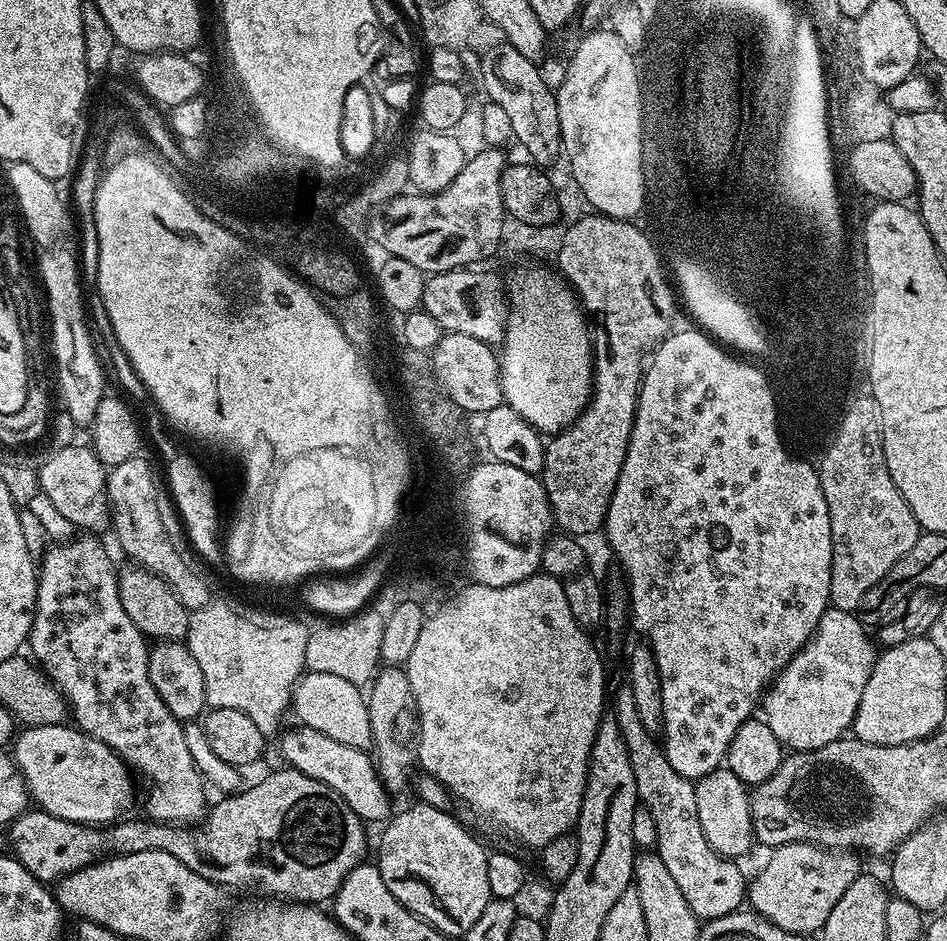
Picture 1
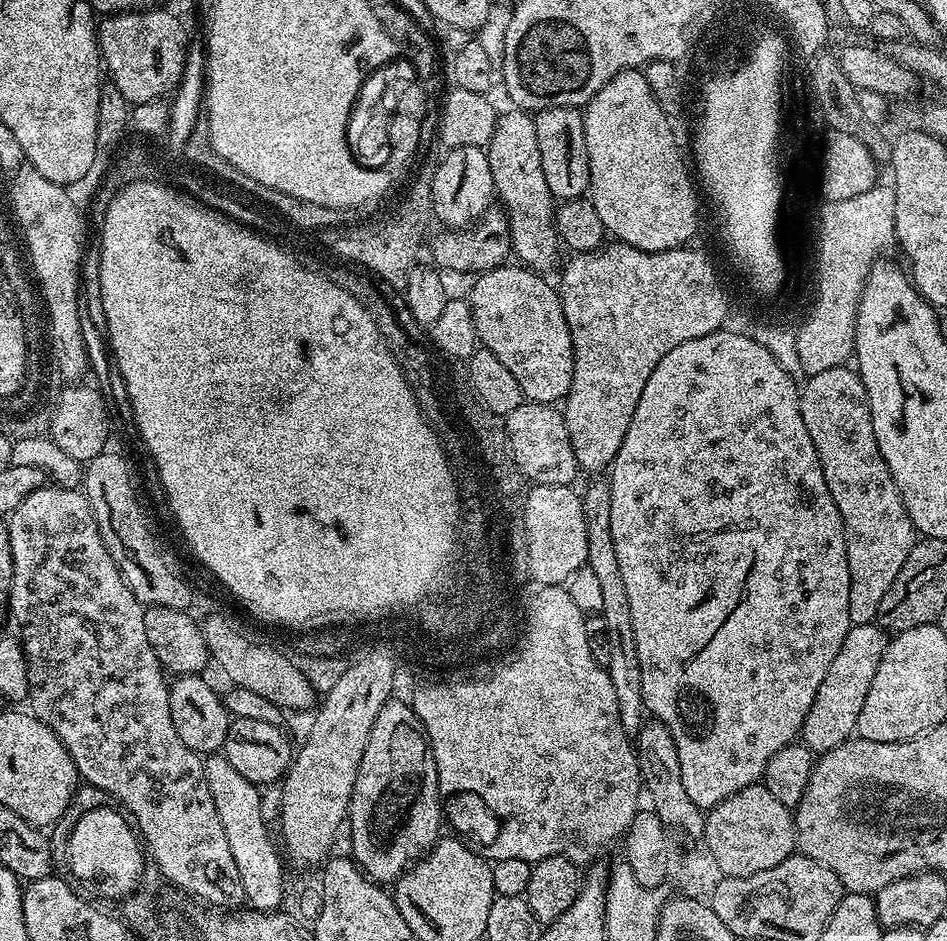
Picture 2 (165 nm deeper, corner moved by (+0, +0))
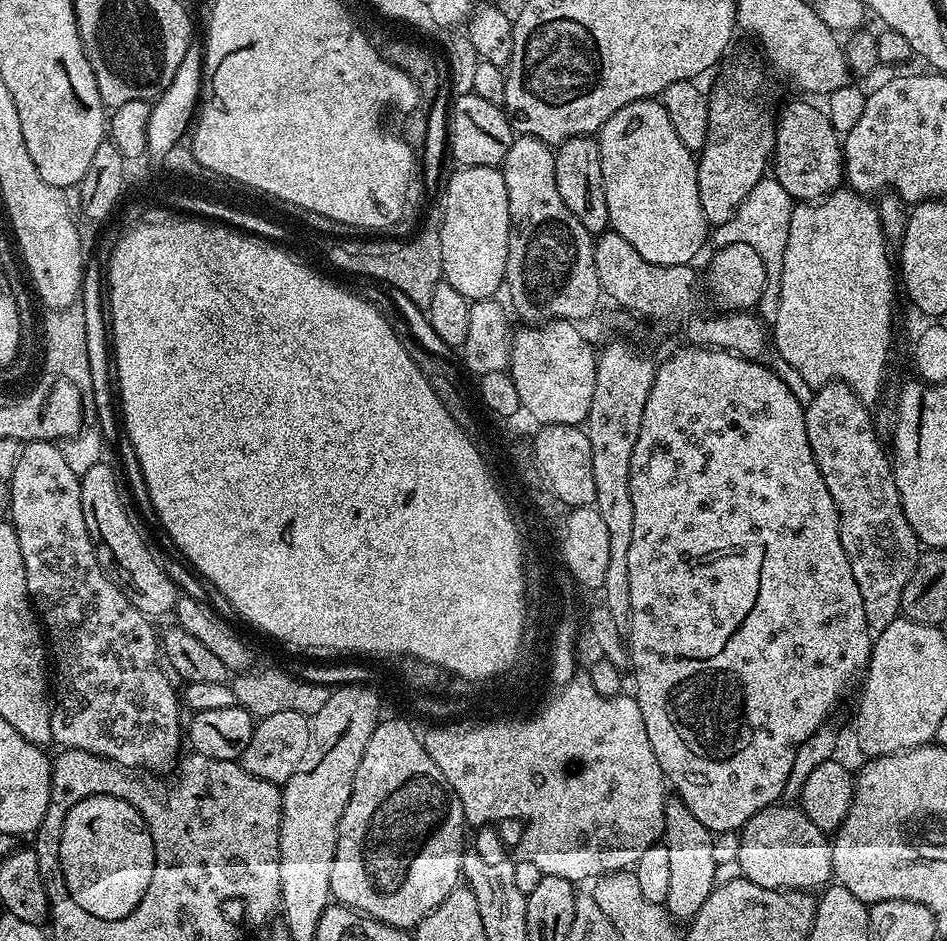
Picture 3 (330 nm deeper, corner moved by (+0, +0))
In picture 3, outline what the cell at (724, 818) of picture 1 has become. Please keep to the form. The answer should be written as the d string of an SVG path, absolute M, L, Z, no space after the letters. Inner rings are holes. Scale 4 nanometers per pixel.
M777 802L758 810L758 814L751 816L739 829L739 836L740 845L734 852L734 859L740 863L740 875L758 886L781 890L820 890L833 879L832 841L818 826L814 826L814 822L810 822L810 818L806 818L799 807Z

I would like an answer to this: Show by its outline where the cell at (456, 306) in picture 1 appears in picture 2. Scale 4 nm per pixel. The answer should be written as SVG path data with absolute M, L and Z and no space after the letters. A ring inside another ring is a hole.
M505 262L500 267L479 273L473 288L466 293L470 310L474 314L477 341L492 352L514 374L514 382L522 386L525 401L534 404L555 405L563 401L572 381L572 339L570 326L566 326L566 314L562 314L560 293L547 284L545 277L516 262Z

